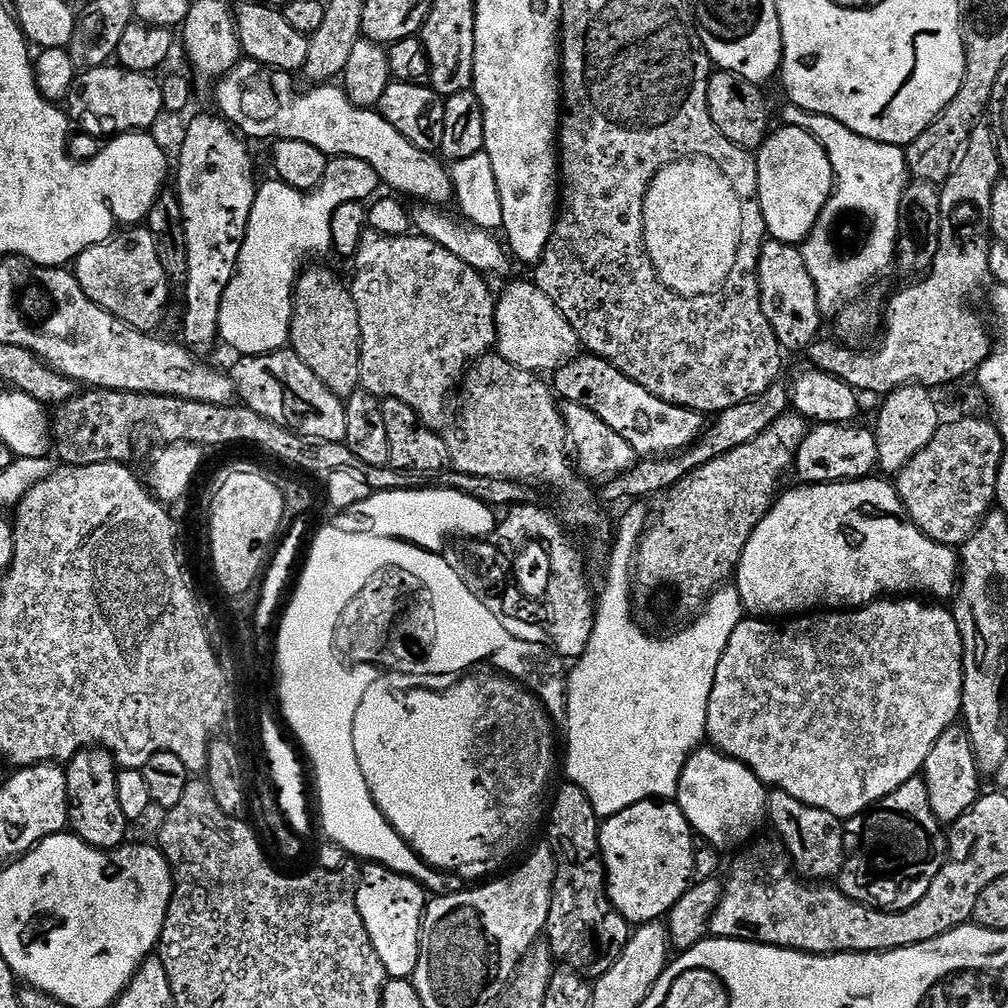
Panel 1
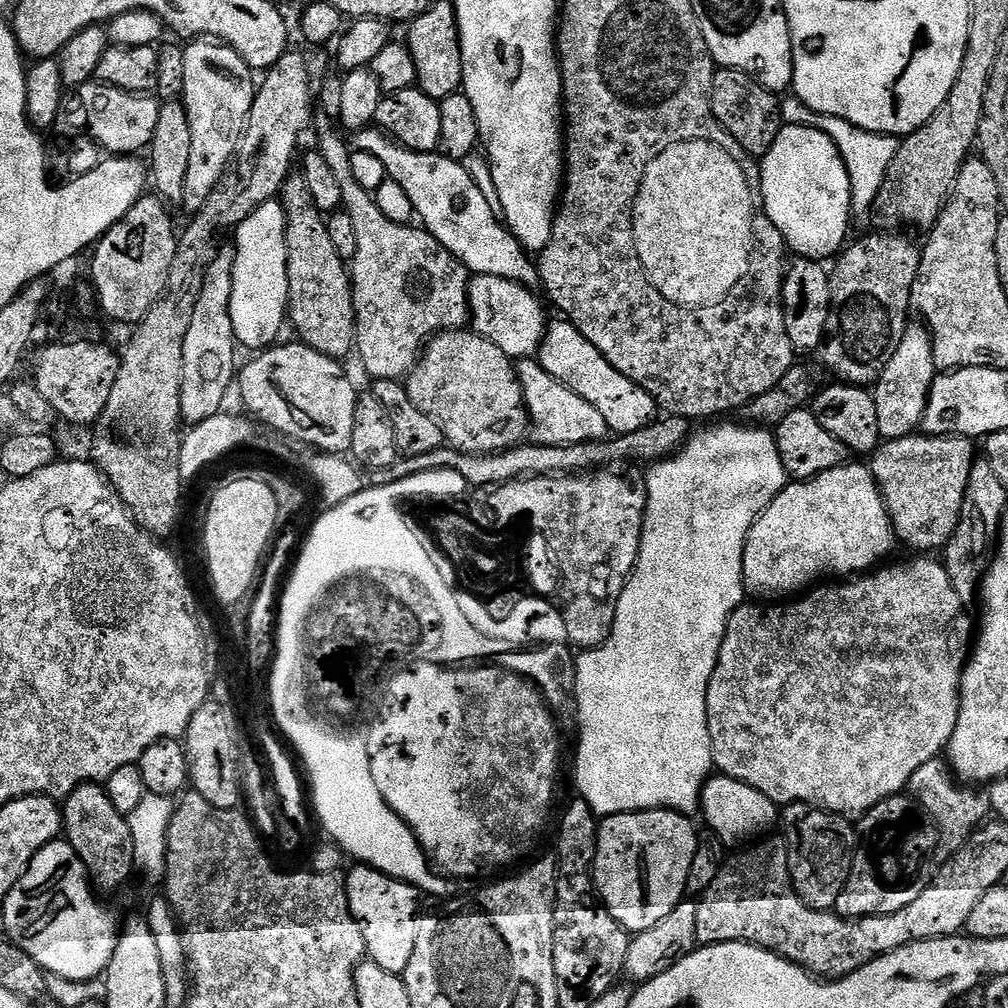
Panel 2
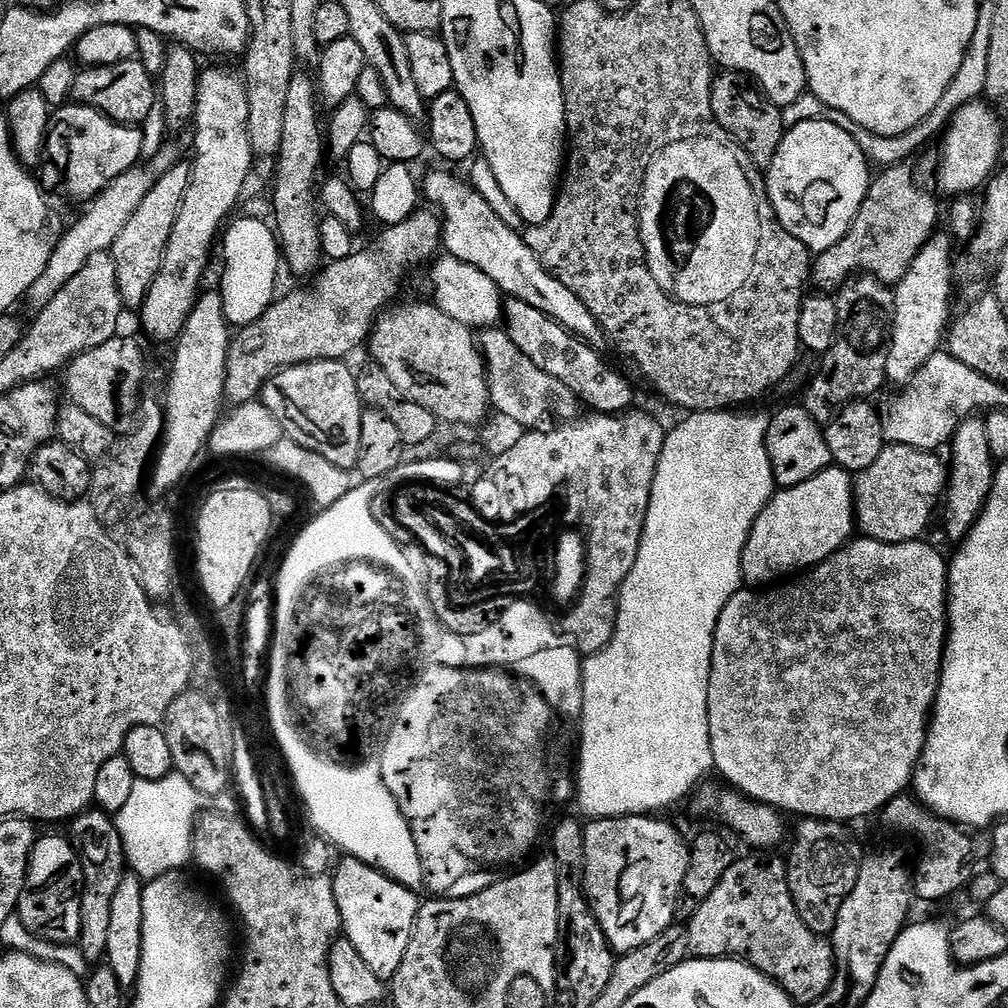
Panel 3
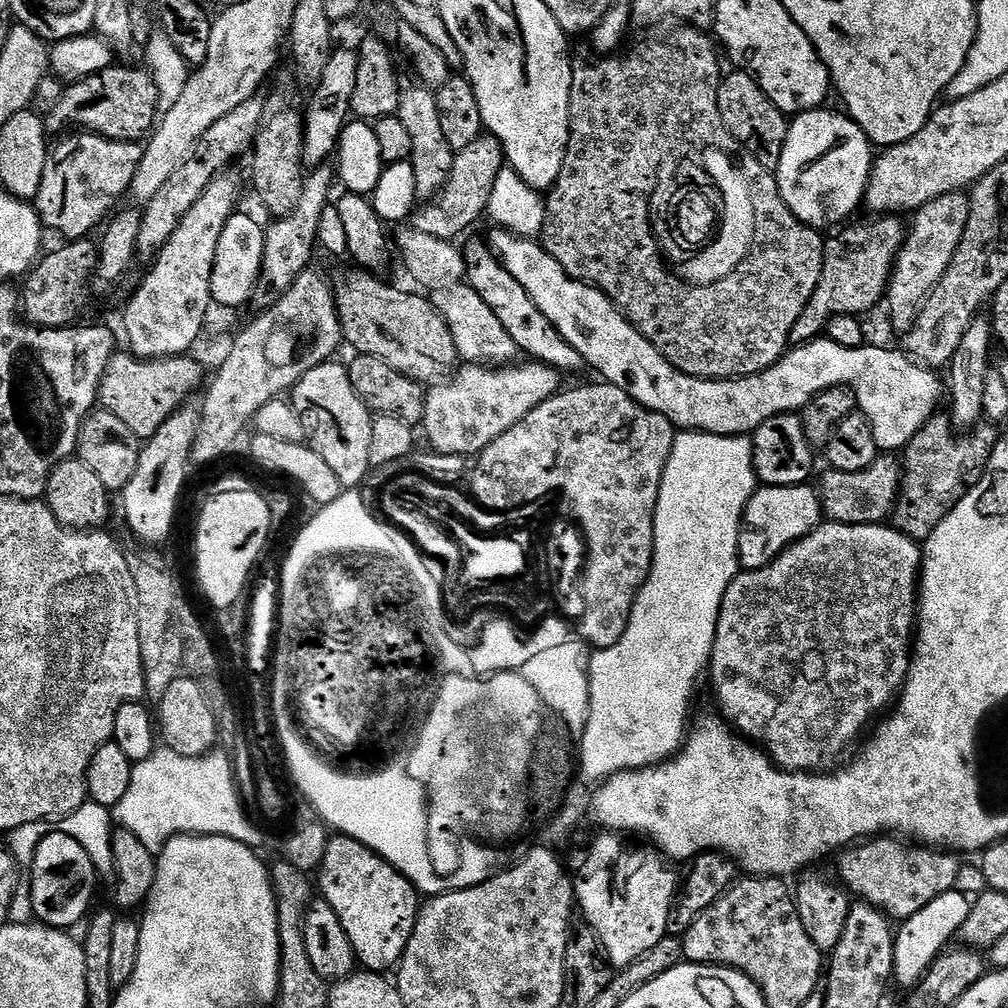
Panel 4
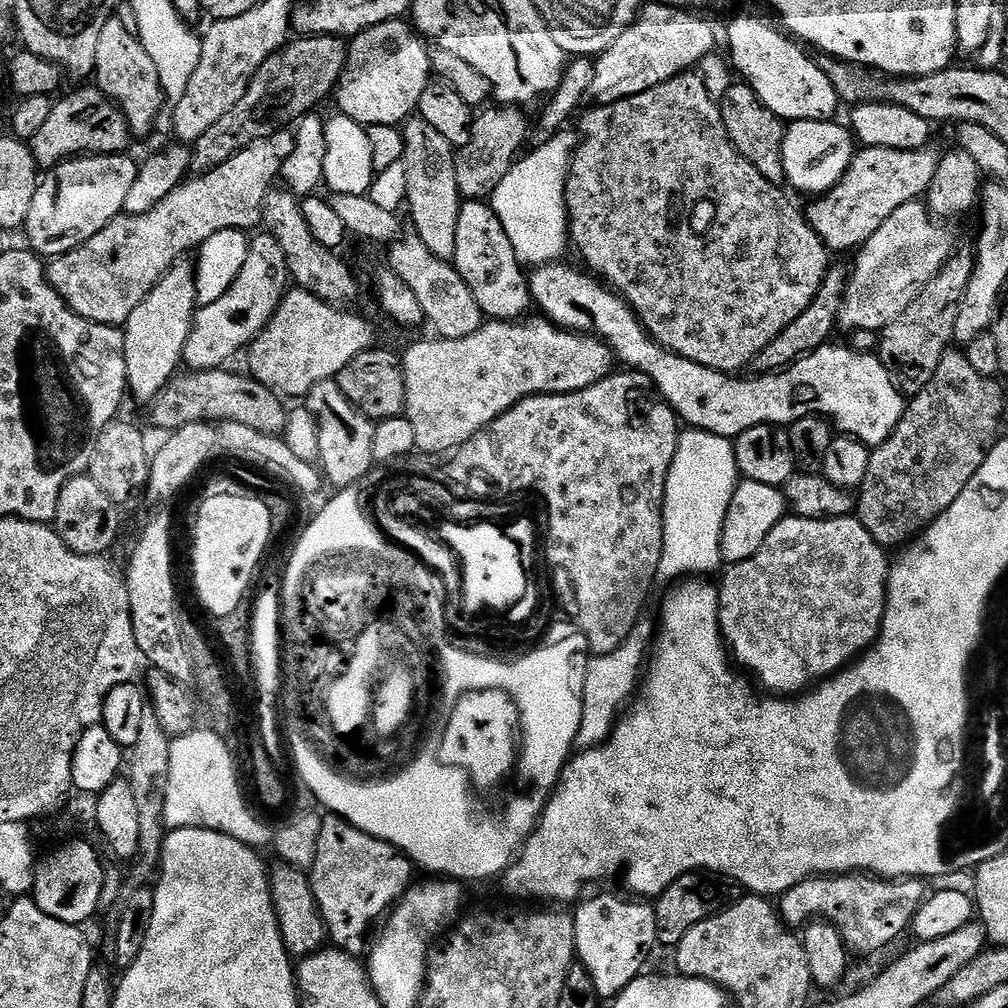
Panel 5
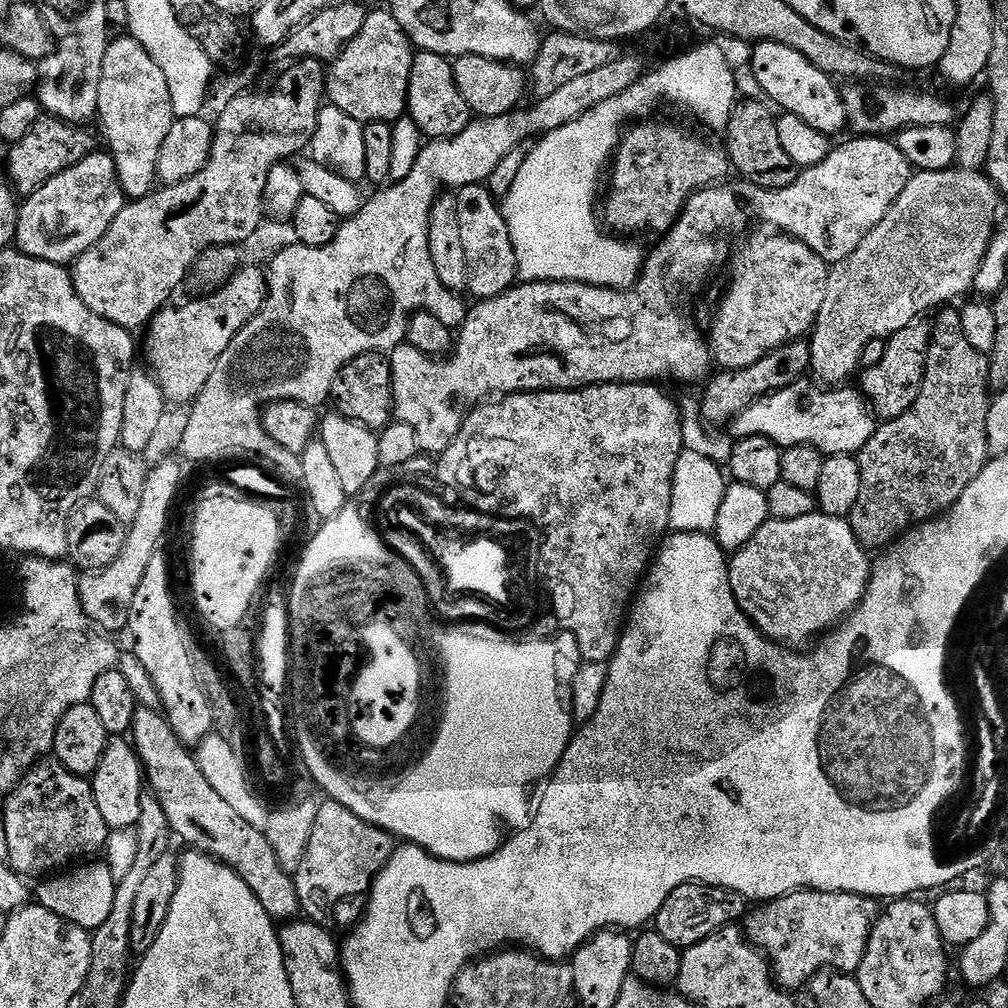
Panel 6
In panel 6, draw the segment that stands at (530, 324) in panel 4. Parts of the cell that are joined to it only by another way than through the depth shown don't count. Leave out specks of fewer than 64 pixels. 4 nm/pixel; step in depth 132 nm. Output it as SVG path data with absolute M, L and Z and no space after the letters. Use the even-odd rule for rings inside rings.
M467 184L455 193L456 222L462 240L462 254L465 255L468 271L467 291L476 295L477 301L501 296L517 283L516 255L504 222L504 214L497 199L489 195L484 184Z

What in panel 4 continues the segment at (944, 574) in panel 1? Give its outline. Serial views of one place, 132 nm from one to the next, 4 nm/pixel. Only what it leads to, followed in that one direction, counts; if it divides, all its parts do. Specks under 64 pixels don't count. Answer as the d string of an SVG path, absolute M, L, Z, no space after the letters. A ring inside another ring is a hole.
M808 484L781 488L757 487L744 511L738 538L738 558L743 571L753 572L774 562L794 542L809 536L822 523L819 493Z

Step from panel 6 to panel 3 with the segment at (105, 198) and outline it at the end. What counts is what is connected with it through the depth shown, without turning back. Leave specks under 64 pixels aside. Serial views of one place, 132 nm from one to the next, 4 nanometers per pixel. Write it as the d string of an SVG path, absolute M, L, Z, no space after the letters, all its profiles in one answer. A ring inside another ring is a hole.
M69 102L59 109L58 116L68 127L68 166L66 188L76 200L91 202L122 174L141 163L144 136L139 127L114 122L106 114L85 104Z

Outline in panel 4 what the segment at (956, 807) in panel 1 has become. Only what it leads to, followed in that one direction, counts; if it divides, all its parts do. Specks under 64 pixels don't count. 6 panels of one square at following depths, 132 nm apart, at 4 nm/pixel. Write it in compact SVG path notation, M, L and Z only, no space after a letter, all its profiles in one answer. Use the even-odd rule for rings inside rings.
M869 838L843 849L838 859L839 883L857 901L877 908L893 922L908 920L918 910L929 908L930 902L944 898L960 876L960 864L956 861L959 859L955 855L928 846L913 846L896 838Z

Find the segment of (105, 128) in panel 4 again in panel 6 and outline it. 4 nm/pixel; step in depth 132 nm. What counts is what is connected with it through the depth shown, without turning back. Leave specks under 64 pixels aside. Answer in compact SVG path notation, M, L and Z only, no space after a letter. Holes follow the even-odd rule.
M41 118L32 128L32 132L26 134L26 138L22 138L22 142L11 145L7 149L8 175L6 176L11 187L21 197L27 198L33 196L38 190L42 190L42 186L46 186L50 178L82 162L92 152L97 151L97 148L97 141L95 144L91 134L83 127L63 124L62 121L51 118Z

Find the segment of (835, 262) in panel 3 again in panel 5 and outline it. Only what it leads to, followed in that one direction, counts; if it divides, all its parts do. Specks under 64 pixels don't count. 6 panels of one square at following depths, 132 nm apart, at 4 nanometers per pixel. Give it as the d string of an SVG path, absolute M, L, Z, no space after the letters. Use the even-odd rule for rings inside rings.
M836 266L829 267L818 294L814 294L814 302L810 302L810 306L806 306L806 310L802 310L802 314L798 314L798 318L794 318L794 322L790 322L790 326L786 326L786 330L782 330L782 334L778 334L778 338L774 338L774 342L770 342L770 346L766 346L766 350L756 356L754 368L757 373L767 374L786 369L833 339L832 331L838 328L848 278L849 273L845 269L843 272Z

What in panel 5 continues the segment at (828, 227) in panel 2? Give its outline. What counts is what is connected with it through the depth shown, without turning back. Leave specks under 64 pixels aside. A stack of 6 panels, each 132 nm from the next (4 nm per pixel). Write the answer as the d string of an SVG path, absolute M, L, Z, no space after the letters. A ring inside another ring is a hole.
M793 120L787 125L782 146L784 179L800 192L823 194L848 173L854 155L854 136L847 127L830 120Z

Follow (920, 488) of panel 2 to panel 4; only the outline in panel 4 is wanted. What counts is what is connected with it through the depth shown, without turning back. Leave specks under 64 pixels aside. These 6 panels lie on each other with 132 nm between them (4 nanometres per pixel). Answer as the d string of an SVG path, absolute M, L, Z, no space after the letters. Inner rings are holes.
M880 454L866 470L843 472L837 468L820 476L818 493L823 515L833 524L882 524L891 517L900 494L902 464L895 455Z

